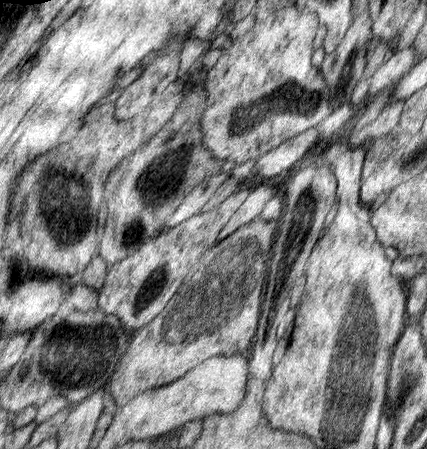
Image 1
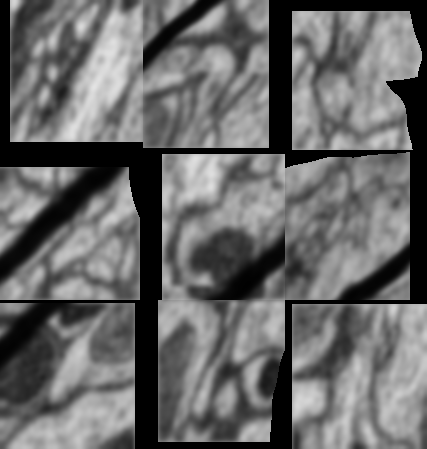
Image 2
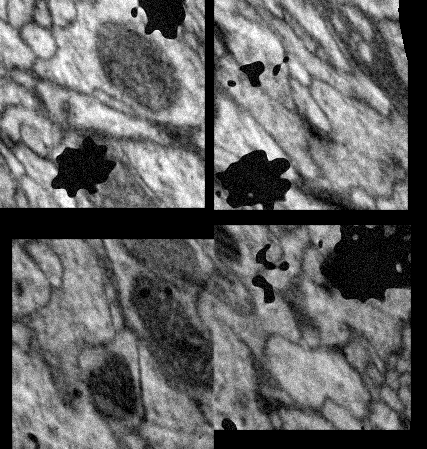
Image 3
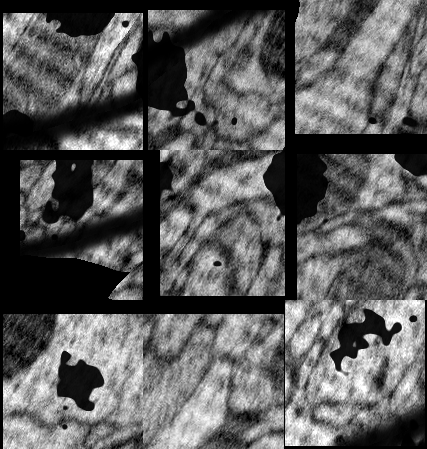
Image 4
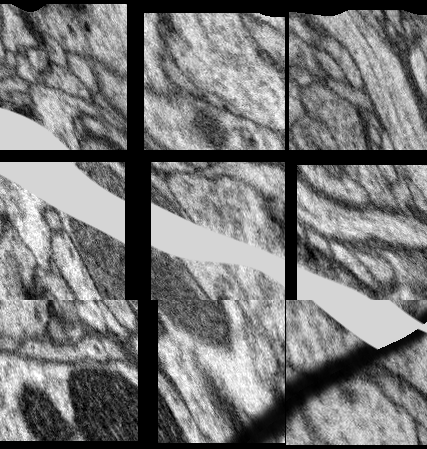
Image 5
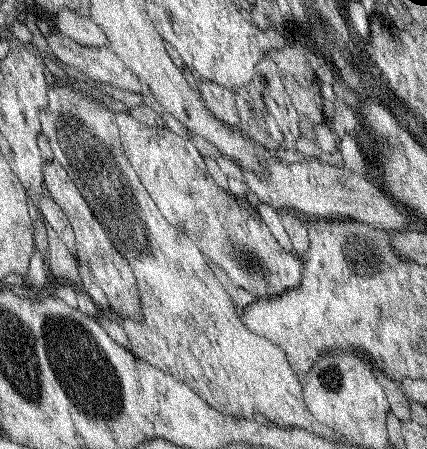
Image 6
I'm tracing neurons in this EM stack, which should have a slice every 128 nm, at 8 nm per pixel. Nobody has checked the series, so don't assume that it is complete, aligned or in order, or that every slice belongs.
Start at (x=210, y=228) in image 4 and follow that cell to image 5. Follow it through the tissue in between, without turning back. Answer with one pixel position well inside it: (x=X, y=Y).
(x=263, y=299)

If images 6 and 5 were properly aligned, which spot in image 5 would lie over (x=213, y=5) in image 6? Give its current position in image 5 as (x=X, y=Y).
(x=240, y=52)

